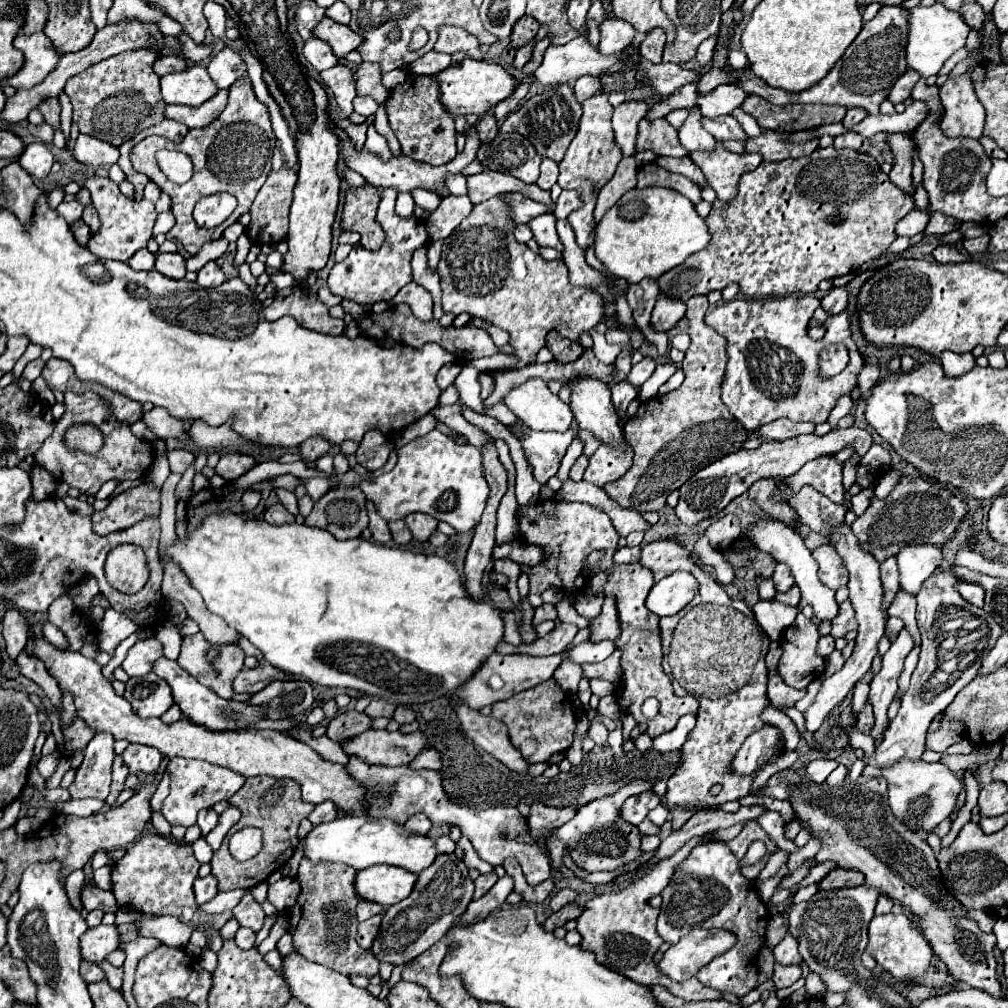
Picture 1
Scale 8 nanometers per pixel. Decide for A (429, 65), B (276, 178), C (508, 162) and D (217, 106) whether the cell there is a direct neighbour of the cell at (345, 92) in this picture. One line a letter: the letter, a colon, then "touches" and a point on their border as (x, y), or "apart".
A: apart
B: apart
C: apart
D: apart

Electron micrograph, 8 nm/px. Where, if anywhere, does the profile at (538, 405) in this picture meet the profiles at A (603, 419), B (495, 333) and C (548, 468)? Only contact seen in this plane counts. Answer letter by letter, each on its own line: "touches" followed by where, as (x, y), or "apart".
A: touches (571, 411)
B: apart
C: touches (545, 431)

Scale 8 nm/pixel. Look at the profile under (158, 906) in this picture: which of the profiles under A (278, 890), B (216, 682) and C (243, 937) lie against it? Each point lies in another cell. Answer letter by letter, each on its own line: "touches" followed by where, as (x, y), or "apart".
A: apart
B: apart
C: apart

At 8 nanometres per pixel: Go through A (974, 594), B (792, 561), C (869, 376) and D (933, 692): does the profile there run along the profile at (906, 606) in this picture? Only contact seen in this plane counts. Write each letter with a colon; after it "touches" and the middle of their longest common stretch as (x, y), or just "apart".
A: apart
B: apart
C: apart
D: touches (916, 621)

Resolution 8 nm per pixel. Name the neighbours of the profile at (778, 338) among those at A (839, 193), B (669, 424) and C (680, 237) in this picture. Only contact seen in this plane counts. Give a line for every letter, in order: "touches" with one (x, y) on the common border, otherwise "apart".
A: touches (779, 297)
B: touches (725, 372)
C: apart

